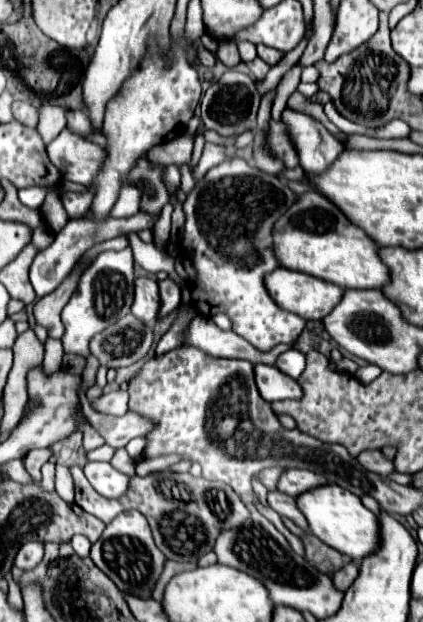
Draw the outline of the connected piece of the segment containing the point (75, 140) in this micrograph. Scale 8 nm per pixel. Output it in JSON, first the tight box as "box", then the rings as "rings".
{"box":[46,130,106,186],"rings":[[[62,130],[58,138],[46,146],[46,152],[54,166],[58,166],[64,180],[90,186],[98,178],[102,162],[106,162],[106,150],[86,142],[82,136]]]}

